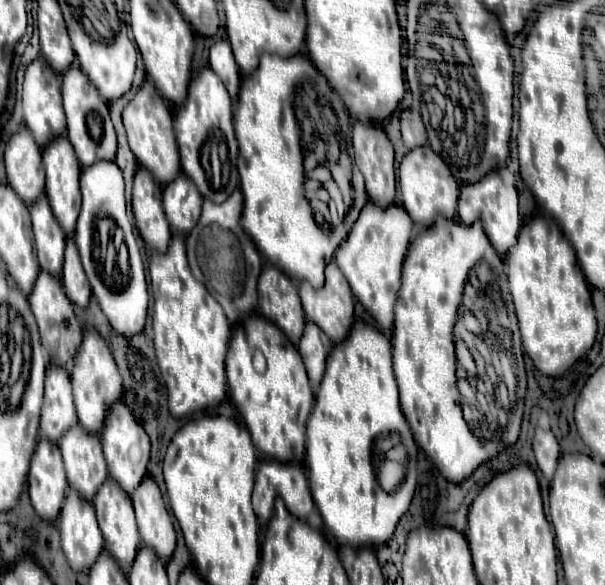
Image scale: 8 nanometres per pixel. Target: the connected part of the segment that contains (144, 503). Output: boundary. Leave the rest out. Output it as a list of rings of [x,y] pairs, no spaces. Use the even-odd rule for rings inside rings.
[[[146,477],[146,481],[142,481],[138,487],[138,493],[134,493],[130,499],[144,545],[154,549],[162,561],[168,561],[176,547],[176,531],[154,479]]]

